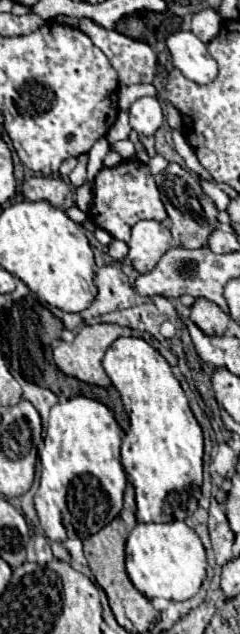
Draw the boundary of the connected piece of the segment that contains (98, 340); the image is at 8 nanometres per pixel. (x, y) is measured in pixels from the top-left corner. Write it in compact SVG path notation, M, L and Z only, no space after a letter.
M94 324L94 326L82 326L72 342L58 340L54 344L54 362L66 376L72 376L82 382L96 384L96 386L110 386L110 378L106 376L106 372L102 372L102 356L118 336L138 336L138 338L144 338L154 348L160 348L160 342L148 332L138 332L126 326L118 326L118 324Z

